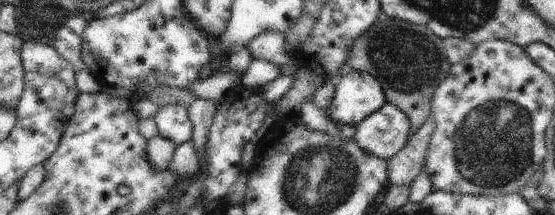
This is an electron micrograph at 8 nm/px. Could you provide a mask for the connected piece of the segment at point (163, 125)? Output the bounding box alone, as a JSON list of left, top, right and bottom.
[154,104,193,146]

